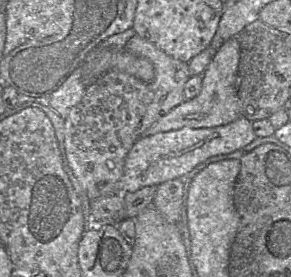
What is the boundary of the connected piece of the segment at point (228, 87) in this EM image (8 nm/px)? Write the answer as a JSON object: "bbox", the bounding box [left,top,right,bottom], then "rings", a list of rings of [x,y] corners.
{"bbox":[142,37,241,136],"rings":[[[237,37],[225,41],[217,50],[211,62],[202,74],[200,93],[174,107],[167,114],[147,128],[142,136],[150,136],[160,132],[178,130],[183,127],[210,128],[229,124],[241,116],[238,98],[238,65],[240,45]]]}

